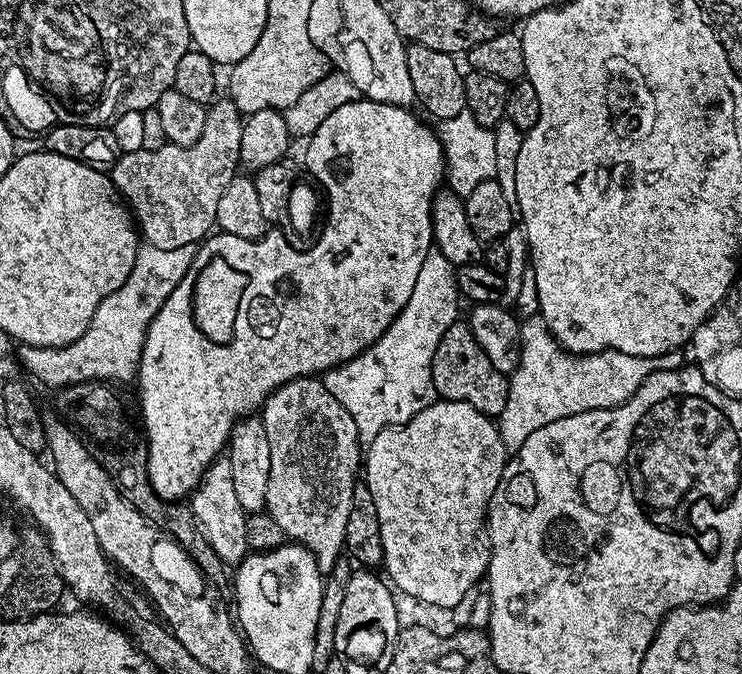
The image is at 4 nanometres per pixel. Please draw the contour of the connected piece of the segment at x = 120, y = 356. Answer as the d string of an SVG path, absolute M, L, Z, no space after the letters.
M141 243L136 249L134 270L130 270L130 278L126 278L126 282L122 282L114 294L106 294L106 298L102 298L82 338L61 348L21 347L18 352L19 367L28 368L30 375L37 376L51 390L59 390L71 384L97 382L107 382L113 386L131 385L140 368L146 330L154 314L162 310L162 302L174 294L174 286L178 286L186 270L190 270L190 262L194 262L196 250L197 245L194 244L177 246L174 250L158 250L158 246Z

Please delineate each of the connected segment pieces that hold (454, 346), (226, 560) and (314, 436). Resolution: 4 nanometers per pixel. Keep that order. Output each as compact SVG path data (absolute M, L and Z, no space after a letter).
M454 323L450 330L446 330L446 334L442 334L442 342L438 342L438 350L434 350L432 363L432 385L435 386L439 399L470 402L474 410L496 418L506 406L509 383L509 377L505 373L490 366L486 350L478 346L468 323Z
M226 454L217 456L216 461L205 470L200 484L190 497L192 516L206 538L210 550L218 554L225 566L239 565L250 549L246 542L248 533L248 516L242 502L238 502L238 494L234 494L234 469L230 466L230 458Z
M303 376L297 380L286 382L278 390L271 392L268 400L264 403L262 419L266 426L266 438L270 438L270 474L266 482L266 502L264 507L268 515L274 518L274 522L278 522L278 526L282 526L285 537L289 541L300 544L306 550L310 550L310 554L316 559L316 565L321 574L331 573L332 568L342 558L342 553L345 551L346 522L350 522L350 506L352 505L354 490L358 483L358 473L362 468L362 445L358 434L358 426L354 426L354 418L350 418L350 414L346 414L346 406L342 406L338 402L338 398L334 398L334 394L330 394L330 390L326 390L323 379L310 376Z

